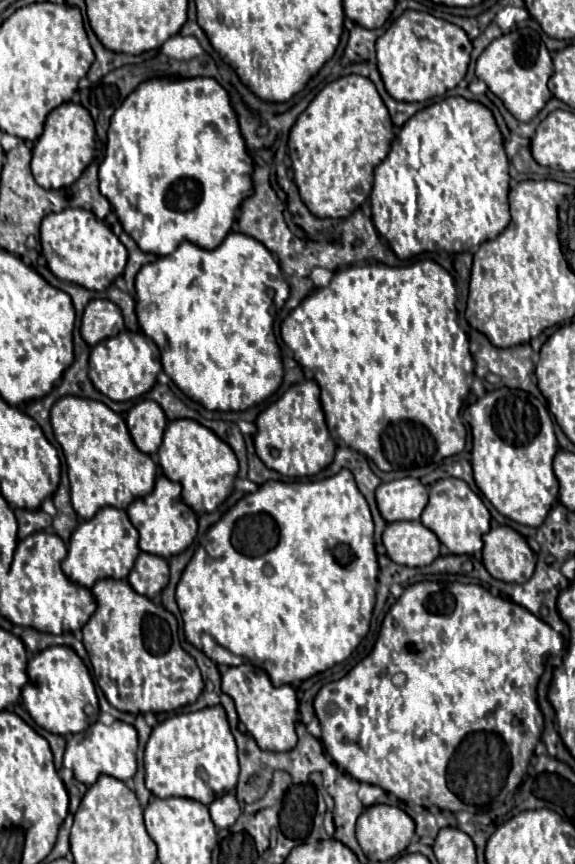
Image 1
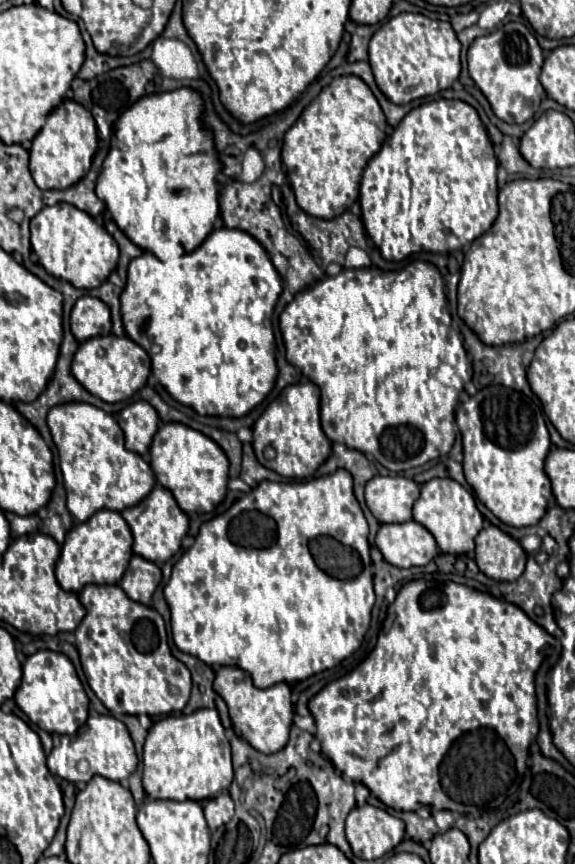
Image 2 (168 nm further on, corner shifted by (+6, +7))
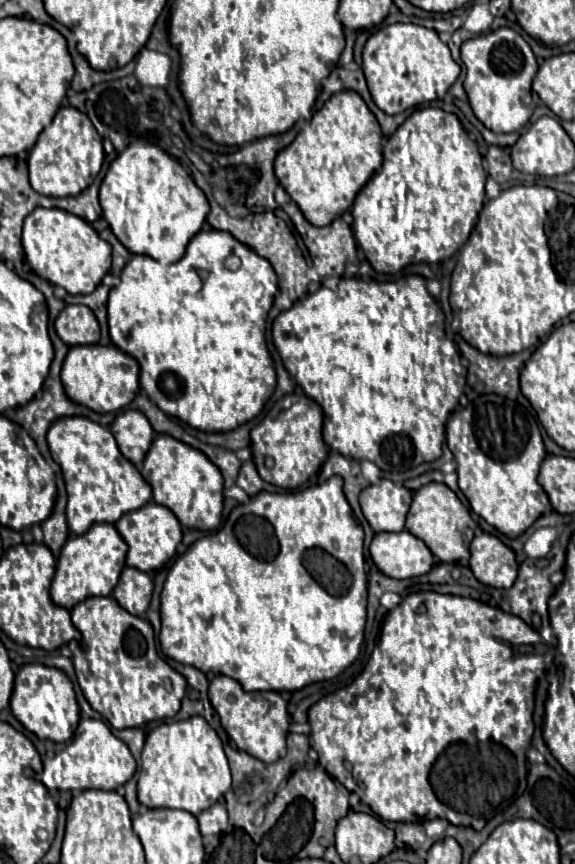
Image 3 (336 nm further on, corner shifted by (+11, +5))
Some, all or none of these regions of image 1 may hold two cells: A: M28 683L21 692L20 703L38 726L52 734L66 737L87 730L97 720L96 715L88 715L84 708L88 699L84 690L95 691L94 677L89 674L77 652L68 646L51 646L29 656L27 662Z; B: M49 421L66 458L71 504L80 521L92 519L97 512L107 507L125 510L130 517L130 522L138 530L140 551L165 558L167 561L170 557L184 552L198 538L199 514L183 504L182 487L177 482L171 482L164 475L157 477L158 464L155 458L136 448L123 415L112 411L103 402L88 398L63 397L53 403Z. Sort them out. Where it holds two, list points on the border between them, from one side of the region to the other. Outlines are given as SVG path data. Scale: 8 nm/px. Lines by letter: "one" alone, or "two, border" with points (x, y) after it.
A: one
B: two, border (157, 477), (151, 490), (142, 497), (138, 497), (125, 511)

